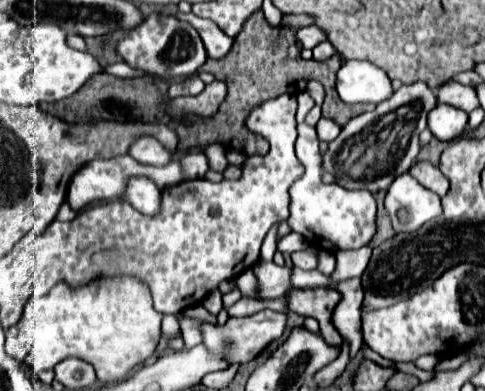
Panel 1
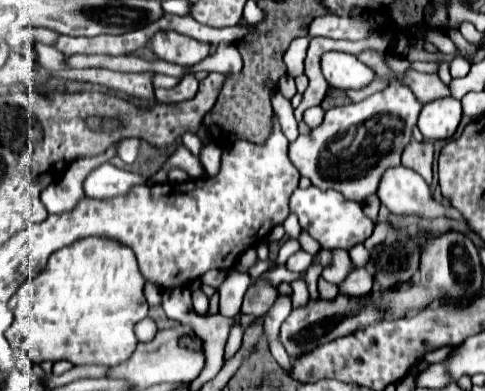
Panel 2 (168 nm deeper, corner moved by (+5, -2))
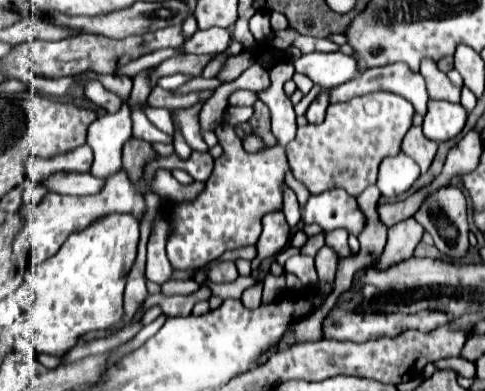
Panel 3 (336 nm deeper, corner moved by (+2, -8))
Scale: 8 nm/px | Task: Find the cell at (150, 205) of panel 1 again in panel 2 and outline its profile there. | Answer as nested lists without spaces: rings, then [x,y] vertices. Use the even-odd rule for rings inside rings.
[[[106,162],[86,176],[82,188],[88,198],[104,200],[104,198],[114,198],[114,196],[126,194],[126,190],[130,190],[130,186],[134,186],[134,184],[146,184],[146,178],[120,170]]]

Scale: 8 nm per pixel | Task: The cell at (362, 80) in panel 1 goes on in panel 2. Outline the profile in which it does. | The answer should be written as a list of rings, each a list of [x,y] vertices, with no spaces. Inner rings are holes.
[[[326,52],[320,58],[326,82],[338,90],[360,90],[374,80],[374,70],[346,52]]]

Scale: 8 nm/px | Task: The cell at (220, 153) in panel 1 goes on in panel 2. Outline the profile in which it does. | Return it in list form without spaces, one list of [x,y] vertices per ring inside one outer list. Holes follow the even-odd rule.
[[[184,132],[184,136],[182,136],[182,144],[184,144],[192,154],[198,156],[198,152],[200,152],[200,148],[202,148],[204,142],[202,142],[194,132]]]

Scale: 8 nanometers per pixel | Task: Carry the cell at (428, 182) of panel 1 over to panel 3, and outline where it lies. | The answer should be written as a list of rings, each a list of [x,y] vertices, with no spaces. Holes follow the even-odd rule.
[[[411,126],[411,130],[405,134],[405,140],[403,140],[403,146],[401,150],[413,158],[419,168],[421,168],[421,174],[425,174],[433,162],[433,156],[437,152],[437,144],[427,140],[421,132],[421,126]]]

